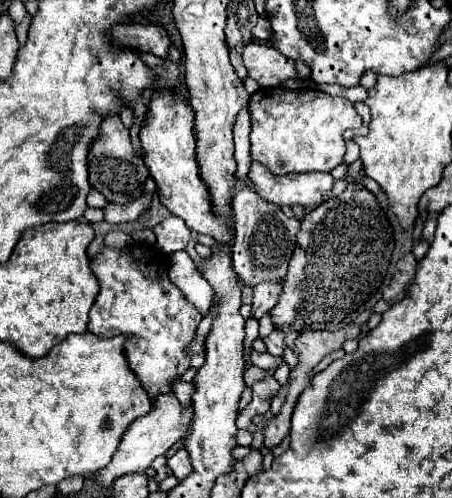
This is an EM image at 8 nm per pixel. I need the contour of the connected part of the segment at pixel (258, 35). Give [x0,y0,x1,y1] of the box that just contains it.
[252,18,272,40]

